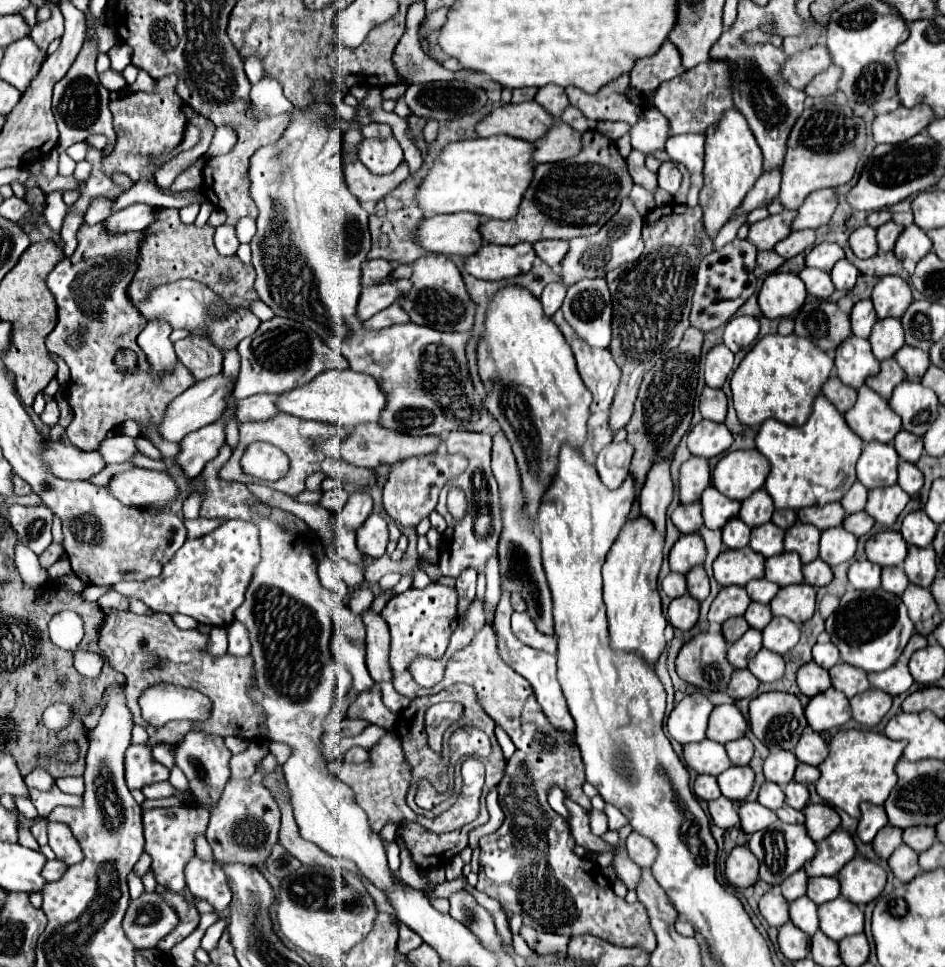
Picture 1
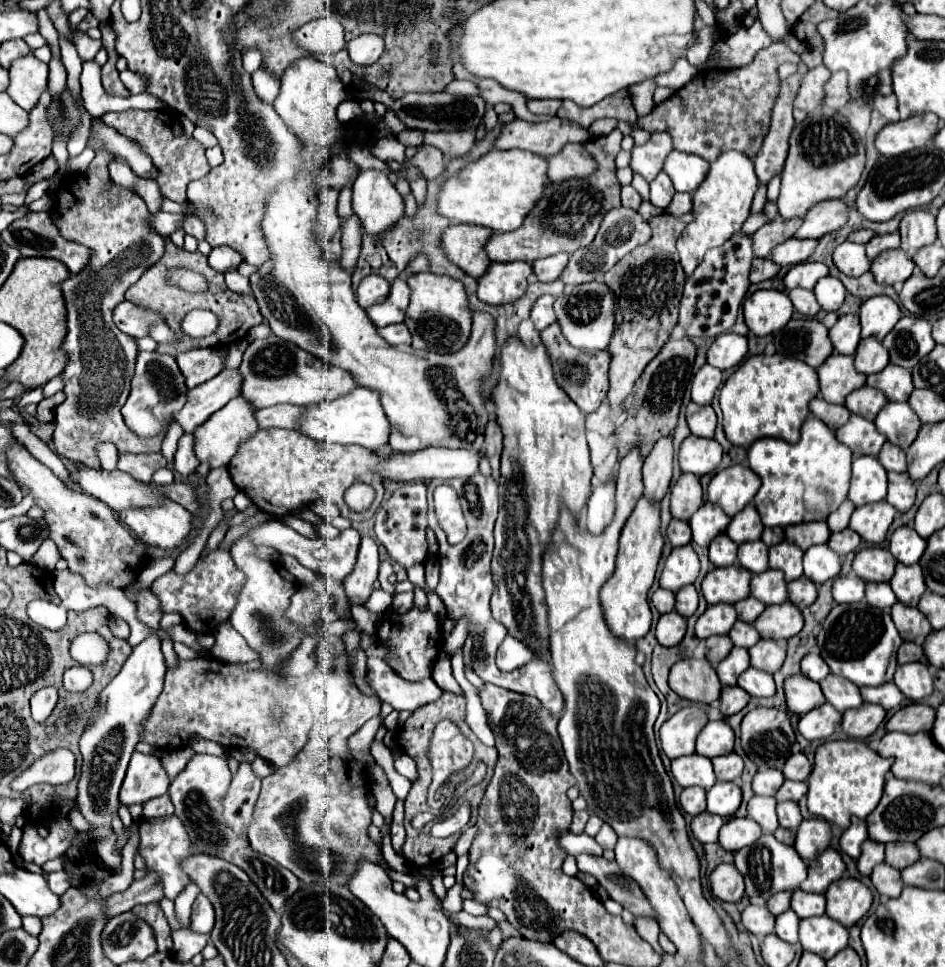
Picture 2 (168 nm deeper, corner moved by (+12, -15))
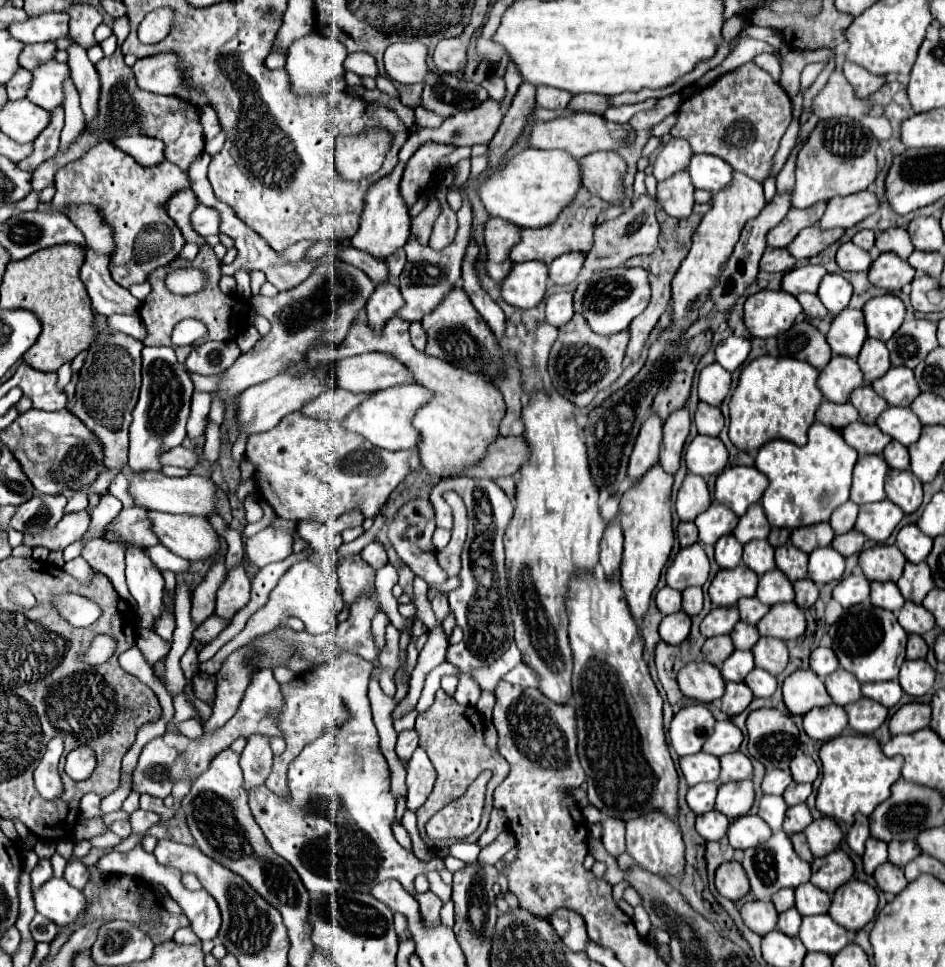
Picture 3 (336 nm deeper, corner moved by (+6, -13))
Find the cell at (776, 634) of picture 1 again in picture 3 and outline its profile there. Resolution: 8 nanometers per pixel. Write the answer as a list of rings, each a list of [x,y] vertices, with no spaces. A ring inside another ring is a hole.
[[[760,638],[752,648],[754,664],[762,670],[768,670],[772,676],[778,676],[788,664],[788,650],[780,638]]]

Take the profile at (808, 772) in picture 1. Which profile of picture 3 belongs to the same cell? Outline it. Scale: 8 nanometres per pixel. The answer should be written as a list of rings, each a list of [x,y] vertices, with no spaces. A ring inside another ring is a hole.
[[[792,782],[784,792],[784,800],[786,800],[788,806],[796,806],[796,804],[806,802],[810,792],[812,792],[812,784],[796,784],[796,782]]]

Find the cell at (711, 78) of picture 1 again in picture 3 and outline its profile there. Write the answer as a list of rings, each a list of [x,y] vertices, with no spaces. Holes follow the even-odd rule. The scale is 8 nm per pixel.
[[[746,62],[734,72],[720,76],[712,86],[690,96],[678,114],[678,124],[670,130],[674,138],[690,142],[694,152],[724,158],[734,170],[764,182],[770,176],[774,154],[792,120],[792,104],[782,86],[768,78],[754,62]]]

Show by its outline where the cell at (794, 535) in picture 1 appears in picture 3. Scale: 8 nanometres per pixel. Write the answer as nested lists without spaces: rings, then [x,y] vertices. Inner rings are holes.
[[[788,542],[776,548],[776,566],[786,574],[790,582],[796,582],[808,574],[808,554]]]

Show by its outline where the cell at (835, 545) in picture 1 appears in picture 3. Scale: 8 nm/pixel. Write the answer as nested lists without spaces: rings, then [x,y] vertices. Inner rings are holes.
[[[816,548],[810,554],[808,578],[816,584],[826,584],[832,580],[840,580],[844,574],[844,558],[832,548]]]

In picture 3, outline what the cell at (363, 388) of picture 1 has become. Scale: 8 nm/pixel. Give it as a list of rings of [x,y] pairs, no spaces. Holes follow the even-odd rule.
[[[394,386],[376,392],[368,402],[362,402],[348,418],[342,420],[342,426],[348,430],[356,430],[364,438],[368,438],[374,446],[388,448],[388,450],[416,450],[420,444],[420,432],[412,426],[412,418],[418,408],[430,402],[434,394],[424,386]]]

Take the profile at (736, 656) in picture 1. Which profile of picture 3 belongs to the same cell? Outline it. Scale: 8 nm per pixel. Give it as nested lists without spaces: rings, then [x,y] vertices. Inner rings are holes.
[[[734,650],[722,664],[722,678],[728,682],[742,682],[754,668],[754,656],[750,650]]]

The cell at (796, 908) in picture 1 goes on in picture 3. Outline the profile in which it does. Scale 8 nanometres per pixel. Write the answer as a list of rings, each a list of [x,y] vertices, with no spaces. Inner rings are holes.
[[[796,908],[792,910],[786,910],[778,916],[778,930],[788,934],[788,936],[798,936],[798,930],[800,930],[800,922],[802,922],[802,916]]]

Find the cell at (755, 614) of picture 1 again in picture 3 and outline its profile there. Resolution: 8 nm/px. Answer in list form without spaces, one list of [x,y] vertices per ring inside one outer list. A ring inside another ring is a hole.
[[[738,622],[730,636],[732,636],[732,642],[738,650],[750,650],[760,638],[756,626],[748,626],[746,622]]]

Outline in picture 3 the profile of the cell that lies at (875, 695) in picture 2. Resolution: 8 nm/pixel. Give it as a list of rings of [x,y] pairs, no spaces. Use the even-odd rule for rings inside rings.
[[[890,680],[890,682],[874,682],[874,684],[862,684],[862,694],[866,698],[872,698],[880,704],[884,704],[886,708],[892,708],[894,704],[898,704],[902,690],[900,684]]]

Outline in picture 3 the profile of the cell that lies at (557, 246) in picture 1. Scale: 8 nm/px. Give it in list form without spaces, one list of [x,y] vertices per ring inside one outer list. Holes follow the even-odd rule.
[[[568,252],[568,254],[562,254],[560,258],[556,258],[548,268],[550,268],[550,280],[554,284],[572,284],[580,270],[584,266],[584,254],[582,252]]]

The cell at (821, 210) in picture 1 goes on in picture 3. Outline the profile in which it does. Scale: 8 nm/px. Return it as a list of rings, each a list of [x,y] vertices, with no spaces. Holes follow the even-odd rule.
[[[864,190],[852,196],[836,196],[828,202],[826,214],[820,220],[820,228],[850,228],[880,208],[880,200],[874,192]]]

